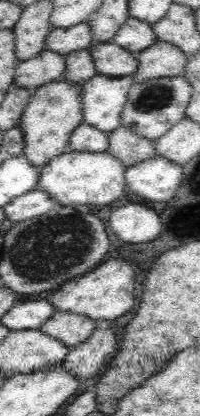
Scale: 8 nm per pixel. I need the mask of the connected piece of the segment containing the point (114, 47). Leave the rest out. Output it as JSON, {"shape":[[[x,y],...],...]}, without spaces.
{"shape":[[[112,41],[91,48],[93,48],[93,63],[98,74],[115,78],[117,76],[133,77],[139,69],[137,53],[127,51]]]}

